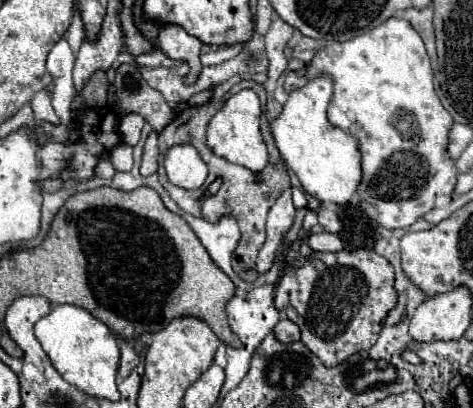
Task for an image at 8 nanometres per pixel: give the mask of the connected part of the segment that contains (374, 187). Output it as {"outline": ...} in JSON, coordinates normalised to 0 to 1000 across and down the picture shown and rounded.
{"outline":[[[822,44],[797,69],[734,103],[704,103],[666,132],[649,157],[645,186],[611,176],[603,225],[632,216],[632,201],[653,201],[670,181],[704,181],[708,230],[696,255],[696,299],[755,338],[767,377],[767,436],[759,451],[759,500],[772,525],[810,559],[860,559],[899,520],[911,515],[911,490],[958,480],[966,451],[966,412],[945,377],[945,328],[958,309],[953,279],[928,250],[915,221],[915,172],[886,83],[852,44]]]}

